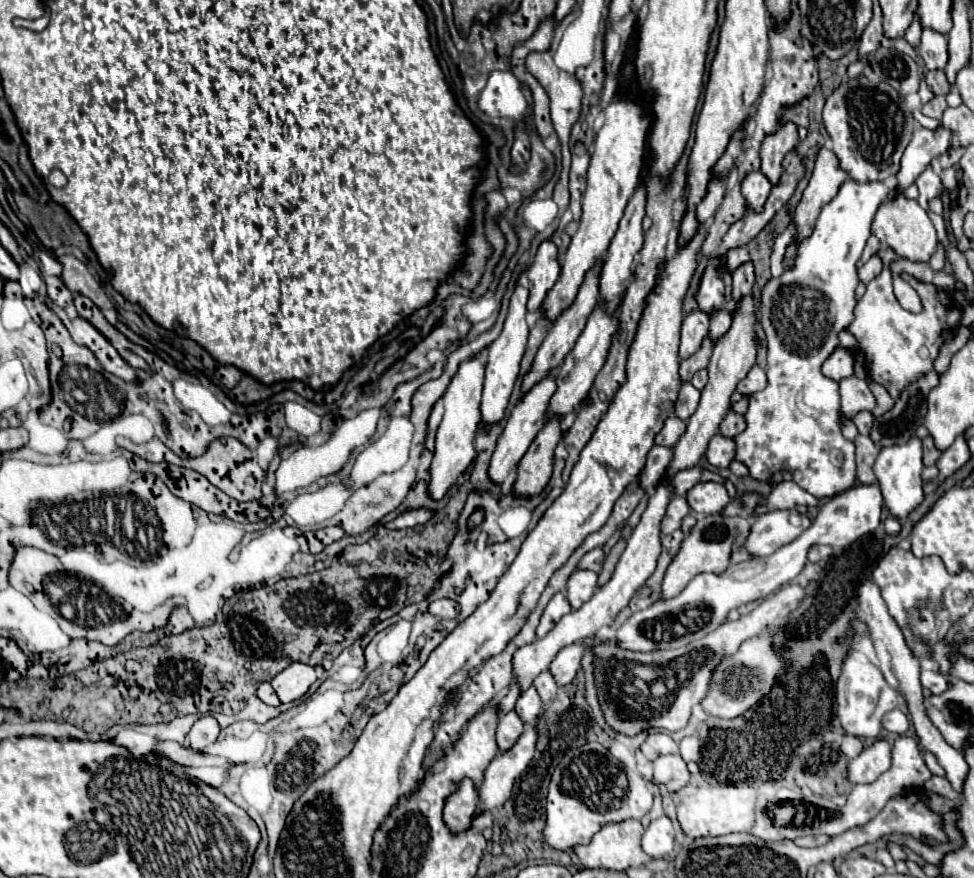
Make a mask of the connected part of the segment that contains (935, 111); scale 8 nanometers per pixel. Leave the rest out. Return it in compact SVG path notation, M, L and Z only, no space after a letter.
M935 96L931 102L927 102L927 104L921 108L921 112L923 112L925 116L931 116L931 118L941 120L941 116L943 116L945 108L947 108L945 98L943 98L943 96Z

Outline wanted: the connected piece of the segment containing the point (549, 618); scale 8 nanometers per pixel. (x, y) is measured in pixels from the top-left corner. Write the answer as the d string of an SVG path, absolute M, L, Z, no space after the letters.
M563 592L555 594L555 596L551 598L551 602L547 604L543 616L541 616L541 622L539 622L539 626L537 626L537 638L543 638L543 636L553 628L551 624L557 624L557 622L559 622L565 614L569 614L569 612L571 612L571 606L569 606L565 594L563 594Z

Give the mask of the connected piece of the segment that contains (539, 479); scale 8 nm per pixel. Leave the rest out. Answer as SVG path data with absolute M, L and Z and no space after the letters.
M553 414L529 446L527 454L521 458L517 480L513 486L515 494L537 496L547 486L553 474L553 452L561 442L561 422L563 416Z

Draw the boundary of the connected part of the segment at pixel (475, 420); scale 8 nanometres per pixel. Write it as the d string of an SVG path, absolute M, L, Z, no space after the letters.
M475 356L459 366L457 376L451 380L451 384L443 396L445 414L439 424L437 436L435 436L435 452L433 452L433 462L429 468L431 480L429 480L427 492L429 492L431 500L441 500L475 458L473 440L477 436L477 426L479 426L479 418L481 418L479 404L481 404L483 378L485 378L485 364L481 362L481 356Z

